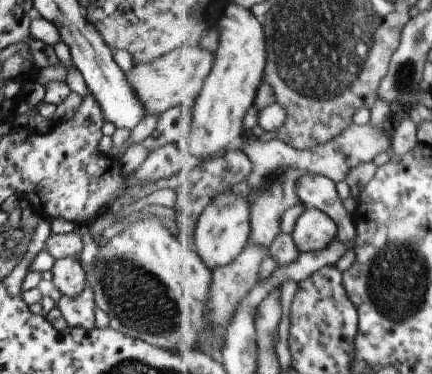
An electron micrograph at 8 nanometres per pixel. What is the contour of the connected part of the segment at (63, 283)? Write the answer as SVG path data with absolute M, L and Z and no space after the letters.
M63 257L54 260L52 268L53 284L63 295L69 298L79 296L86 286L86 274L75 257Z

